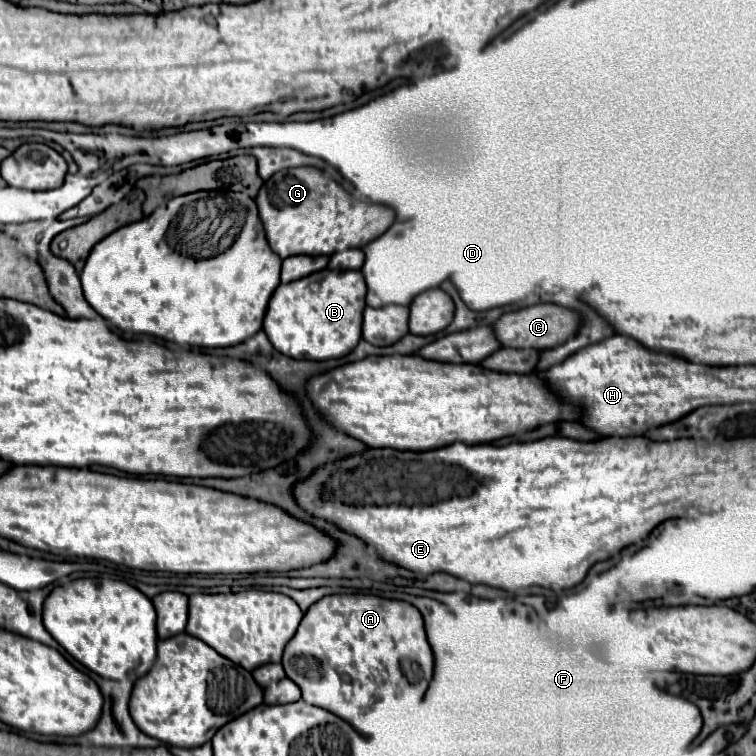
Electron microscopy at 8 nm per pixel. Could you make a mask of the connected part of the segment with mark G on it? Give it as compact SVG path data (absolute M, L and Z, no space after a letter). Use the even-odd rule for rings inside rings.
M312 166L286 168L270 176L260 188L256 204L264 222L266 238L280 258L294 254L330 256L328 250L340 252L348 248L364 248L370 240L384 234L396 218L394 210L388 206L354 200L324 170Z

